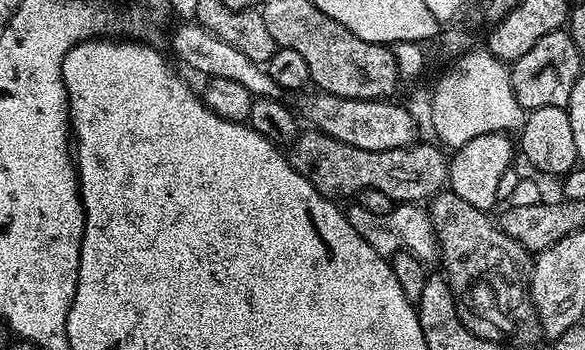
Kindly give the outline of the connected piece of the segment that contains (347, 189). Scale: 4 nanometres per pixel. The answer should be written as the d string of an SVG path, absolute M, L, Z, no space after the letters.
M300 132L295 138L289 149L289 160L293 168L307 177L317 192L325 197L354 198L362 189L376 189L389 195L393 203L423 203L442 192L448 184L449 157L438 144L416 143L406 149L365 151L324 133L310 132Z

